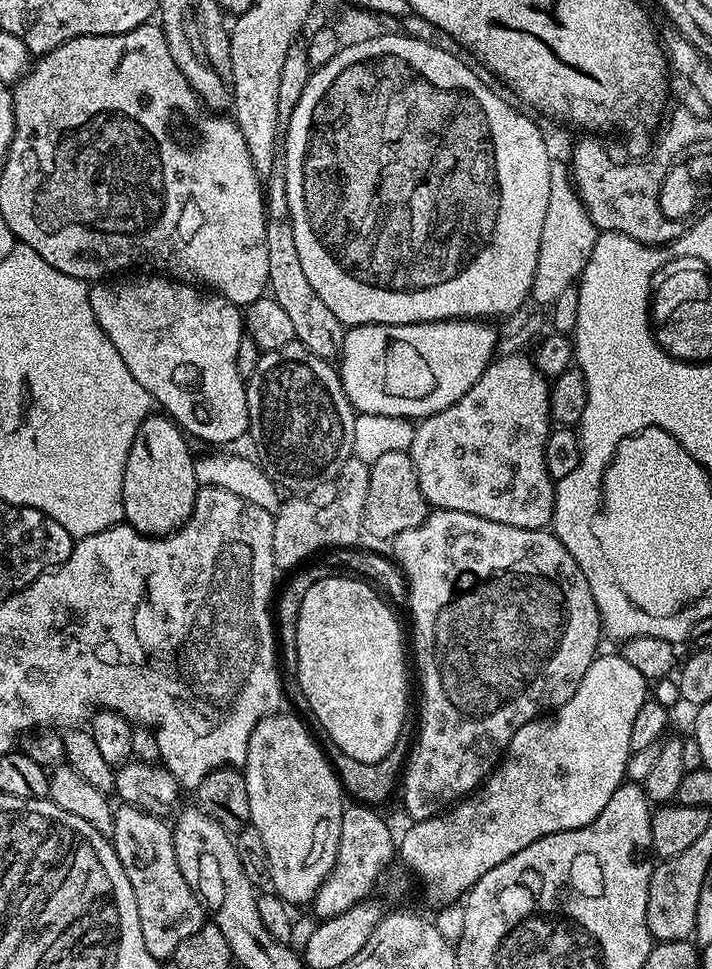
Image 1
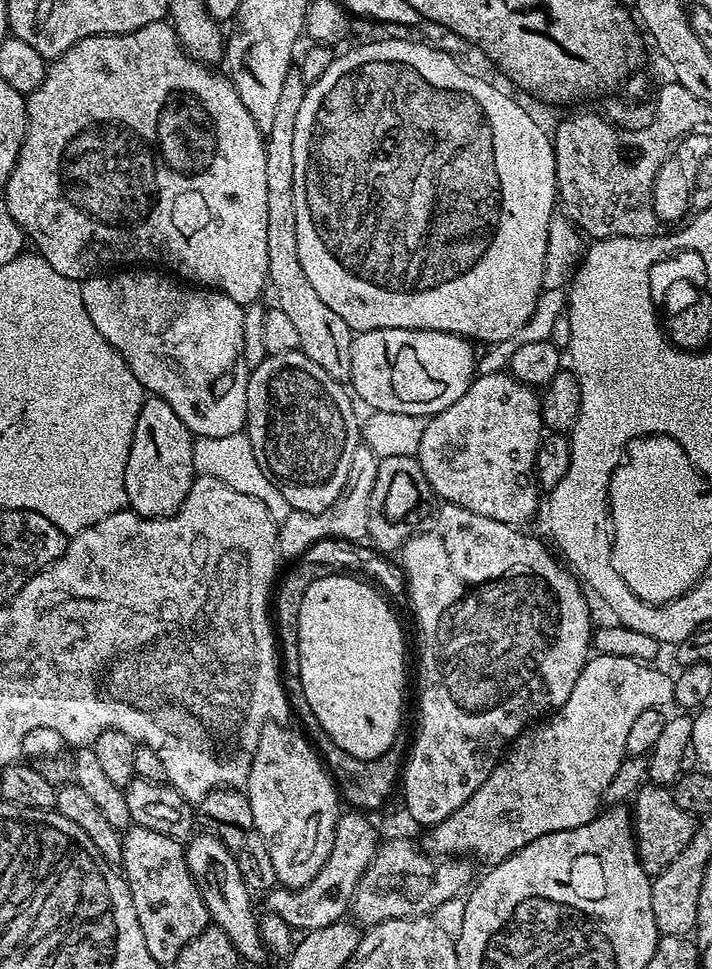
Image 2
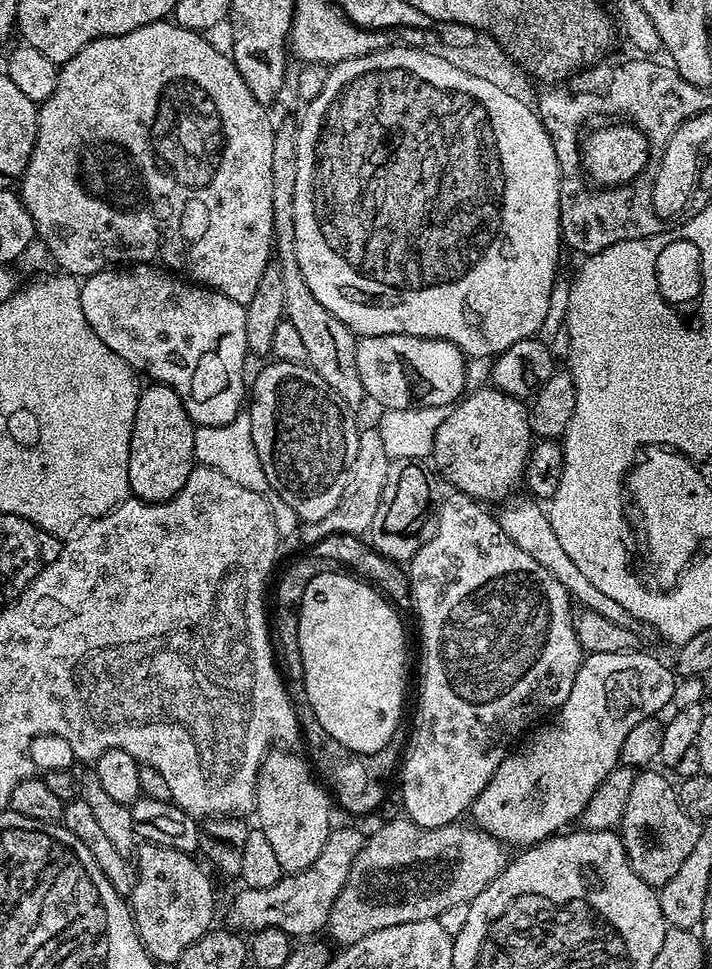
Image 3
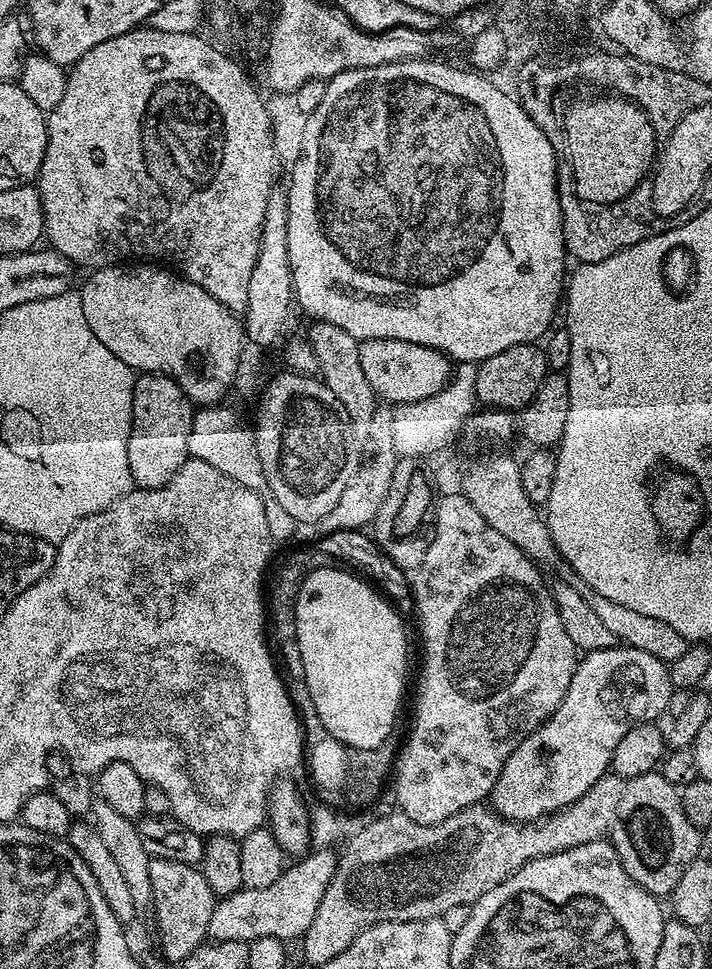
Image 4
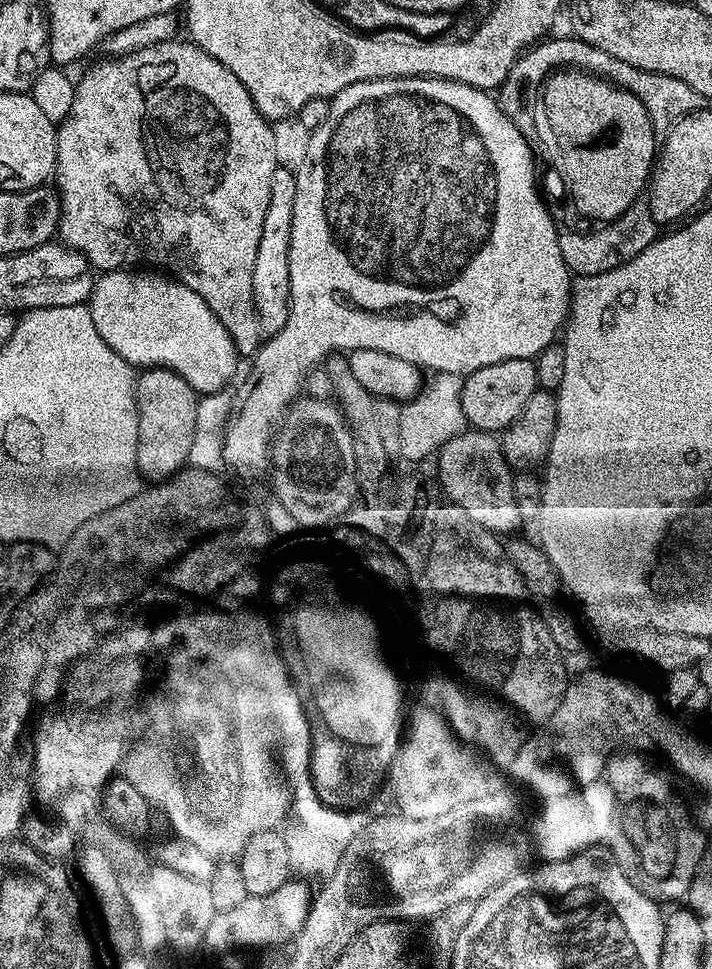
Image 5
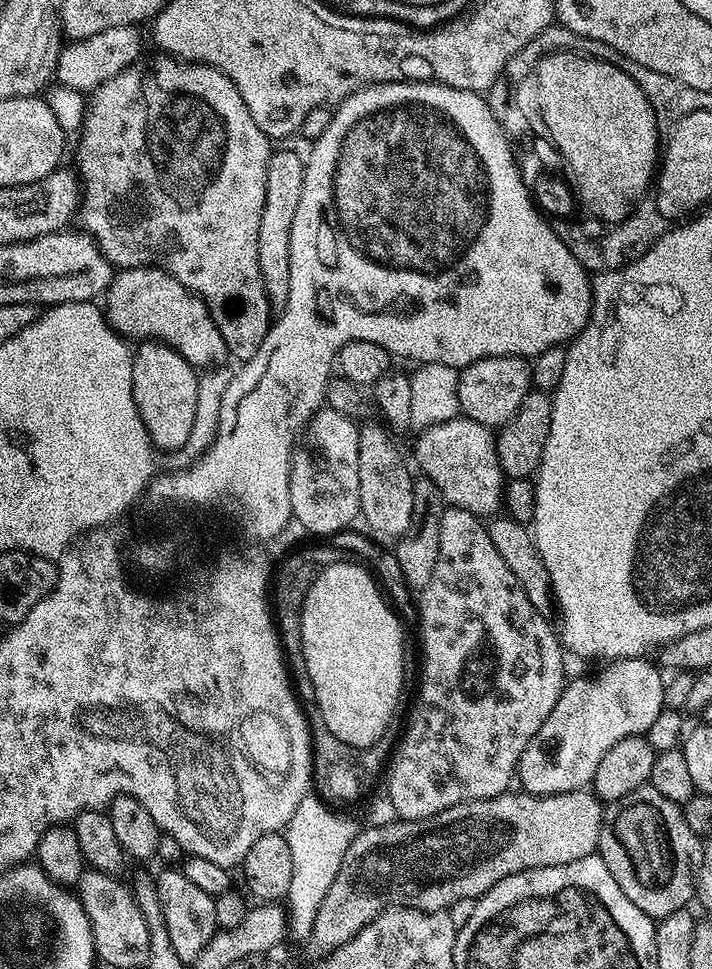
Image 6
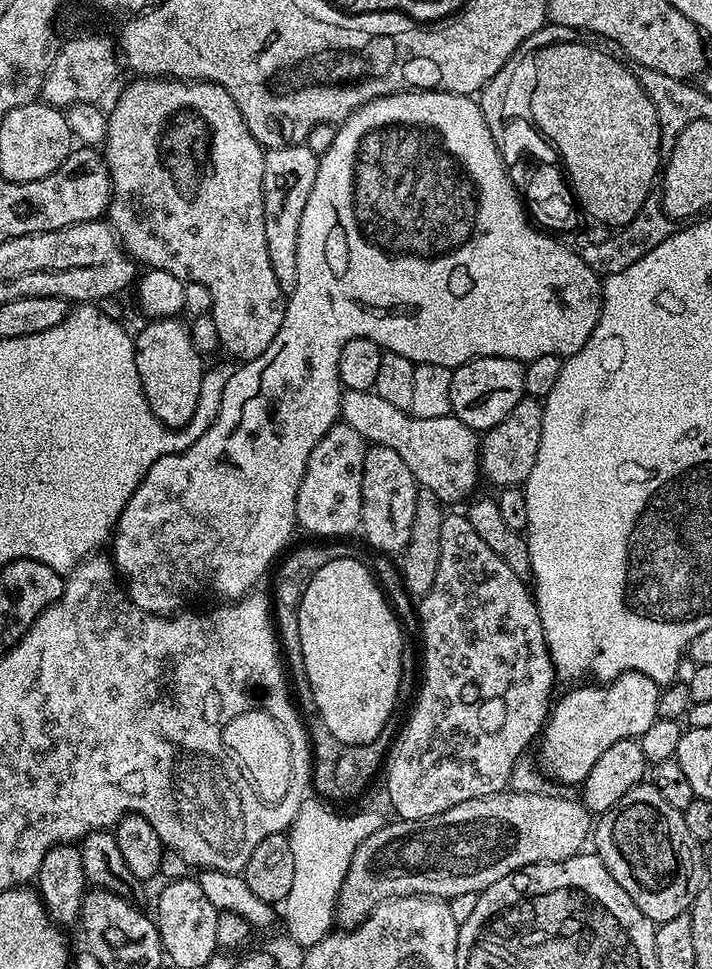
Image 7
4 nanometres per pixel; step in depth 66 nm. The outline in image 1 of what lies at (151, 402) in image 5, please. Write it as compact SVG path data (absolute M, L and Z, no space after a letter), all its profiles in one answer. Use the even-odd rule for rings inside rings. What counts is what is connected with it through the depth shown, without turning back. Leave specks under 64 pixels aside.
M149 414L142 422L134 442L130 446L130 454L126 458L126 470L122 478L122 506L124 520L131 528L143 532L145 536L167 536L176 531L190 518L196 508L198 485L195 478L194 453L188 449L189 441L179 424L167 415Z

